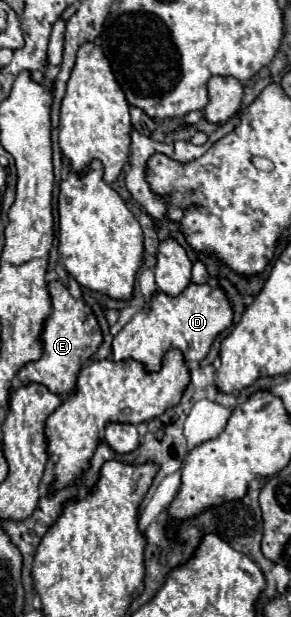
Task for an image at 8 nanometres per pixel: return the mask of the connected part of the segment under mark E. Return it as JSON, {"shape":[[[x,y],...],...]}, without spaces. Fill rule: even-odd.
{"shape":[[[50,281],[48,291],[52,299],[52,313],[50,317],[46,317],[42,335],[40,335],[42,357],[38,361],[26,363],[20,369],[18,379],[22,385],[40,383],[56,395],[72,393],[76,387],[76,377],[78,377],[80,367],[98,351],[102,343],[102,331],[92,309],[84,301],[76,301],[60,281]]]}

